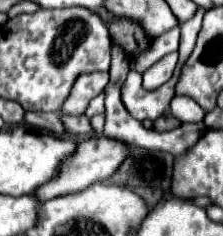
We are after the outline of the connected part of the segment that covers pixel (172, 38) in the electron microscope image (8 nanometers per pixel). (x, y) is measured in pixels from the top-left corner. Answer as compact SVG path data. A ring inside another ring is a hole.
M177 26L153 39L149 49L145 49L141 55L135 55L135 59L131 59L131 69L137 73L143 73L145 69L149 69L153 63L157 63L161 57L165 57L171 51L177 51L180 40L180 27Z

